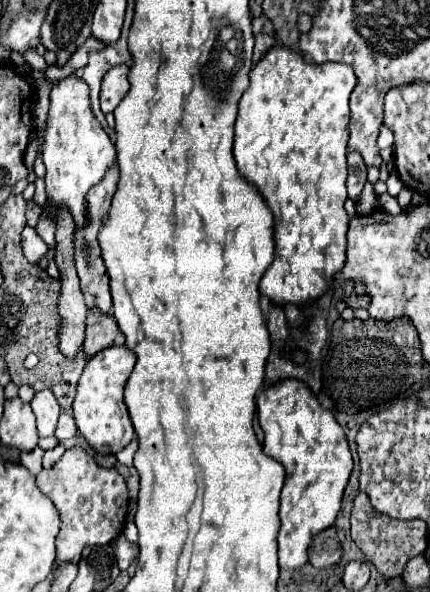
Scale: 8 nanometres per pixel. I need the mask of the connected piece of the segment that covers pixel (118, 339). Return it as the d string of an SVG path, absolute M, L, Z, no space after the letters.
M92 307L86 317L86 335L84 335L86 353L92 357L110 345L124 345L124 343L126 337L120 331L116 319L108 313L98 311L98 307Z

